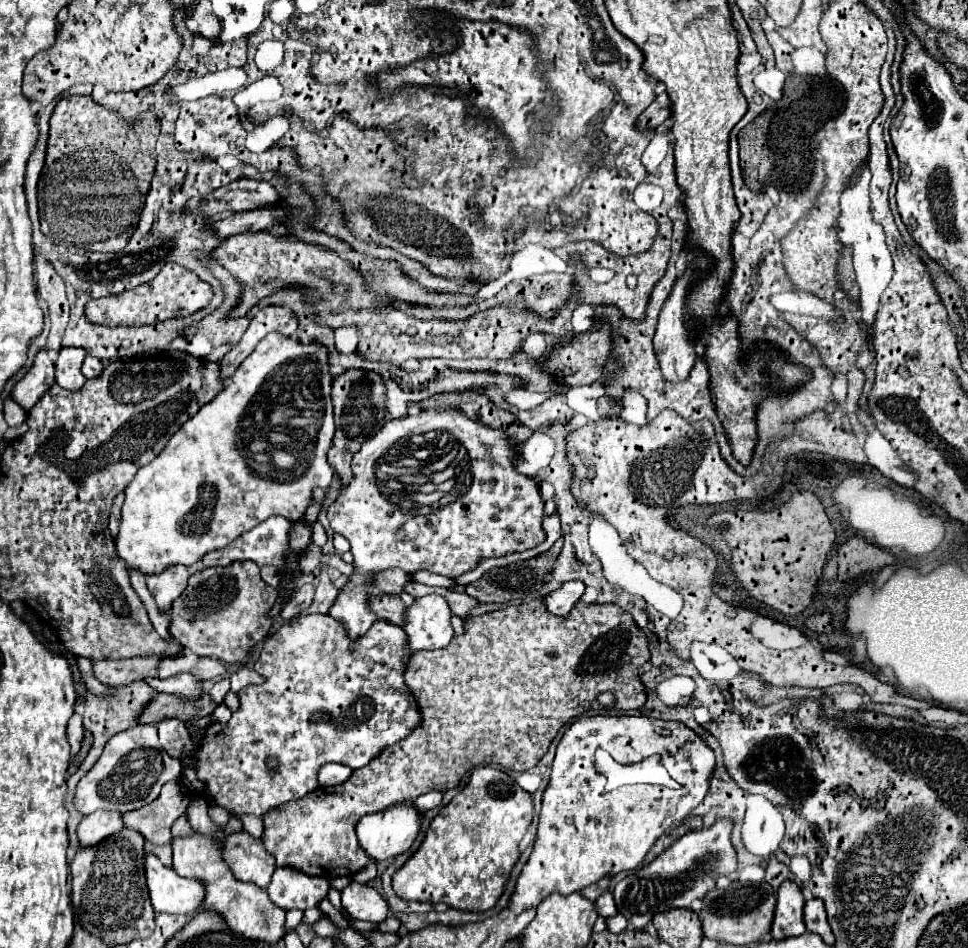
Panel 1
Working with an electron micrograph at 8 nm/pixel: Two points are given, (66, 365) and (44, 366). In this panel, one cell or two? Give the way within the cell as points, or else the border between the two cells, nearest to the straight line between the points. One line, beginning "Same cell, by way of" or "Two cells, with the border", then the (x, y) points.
Two cells, with the border (56, 362), (56, 383)

